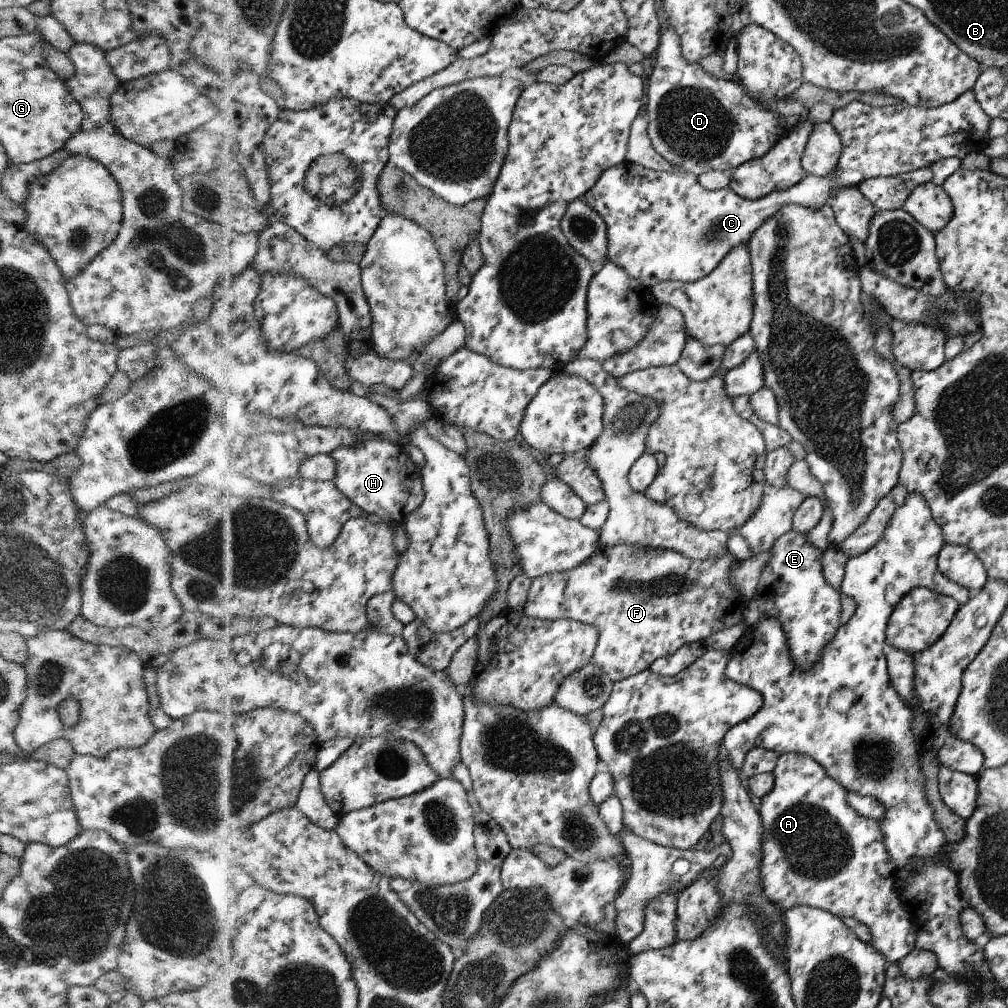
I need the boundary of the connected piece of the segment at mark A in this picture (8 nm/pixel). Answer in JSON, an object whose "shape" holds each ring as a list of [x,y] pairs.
{"shape":[[[794,752],[783,753],[779,756],[777,768],[772,773],[775,778],[774,786],[766,796],[761,798],[760,806],[760,815],[765,827],[764,845],[762,846],[764,857],[761,861],[761,881],[762,890],[765,891],[766,898],[769,898],[770,902],[776,904],[777,909],[782,912],[797,906],[809,906],[830,911],[843,920],[846,917],[856,918],[858,922],[862,922],[870,930],[872,938],[869,942],[885,955],[888,964],[894,964],[904,958],[904,956],[912,952],[916,947],[917,934],[908,910],[903,906],[900,894],[896,891],[897,864],[893,862],[893,858],[885,846],[885,836],[881,830],[881,824],[874,819],[869,819],[864,815],[858,814],[849,802],[849,791],[845,790],[842,784],[836,779],[830,778],[821,763],[810,758],[808,755]]]}

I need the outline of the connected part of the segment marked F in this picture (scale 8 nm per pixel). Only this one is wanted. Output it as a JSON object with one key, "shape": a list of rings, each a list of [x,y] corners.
{"shape":[[[630,542],[611,547],[604,545],[588,561],[572,570],[532,579],[523,610],[532,618],[570,619],[597,627],[600,640],[591,664],[601,667],[615,683],[644,672],[658,658],[676,653],[681,646],[701,642],[711,634],[744,622],[749,600],[742,598],[730,582],[730,574],[737,562],[732,553],[714,560],[696,560],[672,549],[642,550],[642,546],[632,546]]]}

